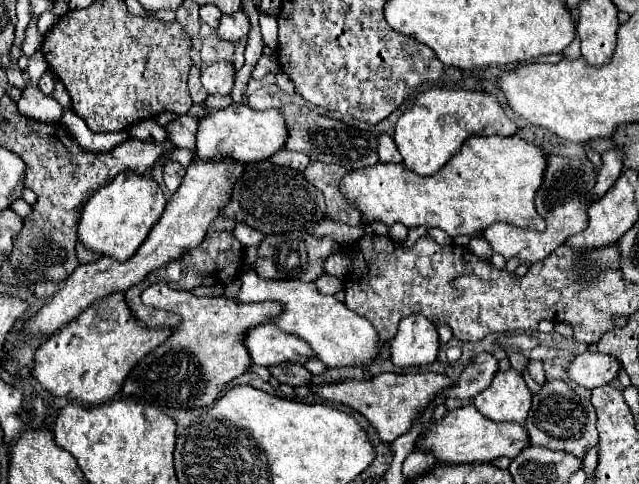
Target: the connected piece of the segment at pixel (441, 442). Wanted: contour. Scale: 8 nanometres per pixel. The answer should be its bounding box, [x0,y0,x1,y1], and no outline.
[419,404,529,462]

